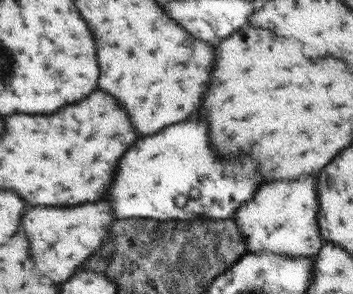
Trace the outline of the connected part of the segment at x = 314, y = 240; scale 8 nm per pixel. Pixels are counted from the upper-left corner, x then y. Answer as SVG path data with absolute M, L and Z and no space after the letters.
M312 176L304 180L277 180L258 188L253 200L242 204L234 218L247 243L247 254L318 255L328 244L320 235L318 204L319 182Z

